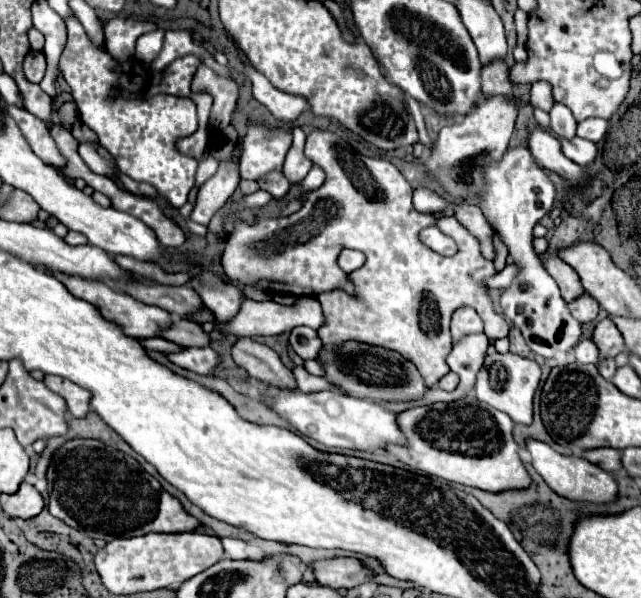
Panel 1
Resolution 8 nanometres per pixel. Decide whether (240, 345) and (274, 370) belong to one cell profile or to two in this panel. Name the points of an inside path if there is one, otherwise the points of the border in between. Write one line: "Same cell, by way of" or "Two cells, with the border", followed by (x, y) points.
Same cell, by way of (254, 351)

